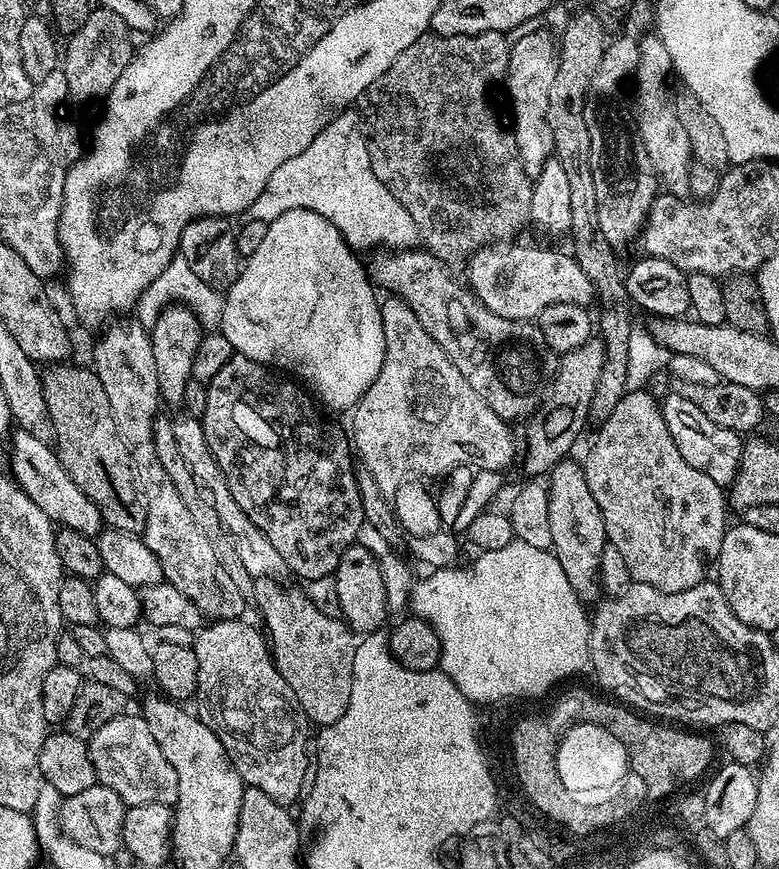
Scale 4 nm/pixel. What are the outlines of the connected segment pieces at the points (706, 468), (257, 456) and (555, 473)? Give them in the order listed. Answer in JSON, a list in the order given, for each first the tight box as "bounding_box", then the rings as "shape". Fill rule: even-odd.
[{"bounding_box":[660,390,742,486],"shape":[[[675,390],[660,404],[662,414],[666,418],[666,430],[670,430],[670,438],[674,438],[674,446],[678,446],[678,454],[694,466],[694,470],[702,470],[714,482],[722,486],[730,486],[736,480],[736,472],[740,468],[740,450],[742,447],[741,433],[726,430],[726,426],[718,426],[710,422],[698,406],[692,405],[687,398],[682,398]]]},{"bounding_box":[202,354,366,580],"shape":[[[234,354],[230,358],[230,362],[226,362],[226,366],[222,366],[222,370],[218,370],[218,374],[214,374],[214,378],[208,381],[207,386],[206,414],[202,421],[206,442],[210,446],[210,454],[215,458],[216,464],[222,470],[226,482],[230,486],[230,494],[234,494],[234,502],[238,502],[238,506],[244,511],[246,518],[250,518],[250,522],[254,522],[254,526],[267,538],[270,546],[274,546],[274,550],[278,550],[278,554],[282,554],[284,567],[289,573],[293,572],[294,575],[301,576],[304,580],[320,580],[323,576],[331,577],[335,573],[338,562],[342,562],[342,554],[346,554],[346,550],[352,544],[357,543],[360,528],[366,522],[362,510],[362,498],[358,492],[358,482],[356,481],[357,465],[354,463],[354,448],[345,429],[343,432],[342,429],[335,428],[323,416],[325,413],[317,407],[313,397],[299,383],[277,374],[267,364],[259,364],[239,354]]]},{"bounding_box":[546,458,608,606],"shape":[[[572,458],[559,460],[546,477],[550,494],[550,534],[552,535],[551,551],[558,558],[562,570],[566,570],[566,579],[574,586],[585,606],[592,606],[601,599],[602,585],[600,563],[604,547],[608,544],[608,535],[602,522],[602,510],[586,486],[586,474],[579,463]]]}]

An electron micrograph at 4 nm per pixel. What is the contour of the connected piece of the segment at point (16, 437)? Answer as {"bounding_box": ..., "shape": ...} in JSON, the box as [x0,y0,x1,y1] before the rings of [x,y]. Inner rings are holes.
{"bounding_box":[11,429,102,538],"shape":[[[15,429],[11,435],[12,446],[11,453],[11,475],[21,490],[46,514],[51,518],[53,525],[60,528],[69,528],[78,530],[90,538],[99,537],[102,531],[102,519],[100,510],[86,496],[70,478],[68,471],[62,466],[60,457],[56,455],[53,445],[46,440],[34,438],[34,434]]]}

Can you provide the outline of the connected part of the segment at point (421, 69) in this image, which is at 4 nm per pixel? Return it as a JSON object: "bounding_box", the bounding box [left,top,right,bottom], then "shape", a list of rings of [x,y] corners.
{"bounding_box":[362,32,533,266],"shape":[[[479,32],[469,36],[438,36],[435,34],[425,34],[419,36],[414,43],[406,46],[398,58],[378,78],[369,88],[364,91],[362,97],[362,116],[366,121],[366,135],[370,141],[372,150],[372,169],[374,174],[388,187],[390,194],[410,210],[414,222],[418,226],[420,244],[433,256],[437,256],[443,264],[455,266],[463,265],[471,257],[473,252],[479,252],[481,248],[486,248],[491,244],[501,242],[512,242],[517,239],[520,227],[530,220],[530,198],[532,197],[533,177],[522,166],[516,139],[512,137],[511,131],[507,127],[500,125],[500,120],[494,113],[488,112],[488,107],[492,104],[492,91],[496,88],[496,83],[503,81],[508,74],[508,49],[507,38],[502,32]]]}

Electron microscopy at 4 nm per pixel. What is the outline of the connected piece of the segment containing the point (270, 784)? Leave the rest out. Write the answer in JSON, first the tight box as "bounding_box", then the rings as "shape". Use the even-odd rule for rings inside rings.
{"bounding_box":[194,618,310,805],"shape":[[[237,618],[234,620],[220,620],[208,622],[203,625],[195,633],[194,649],[198,660],[198,680],[194,697],[194,711],[200,717],[202,722],[206,722],[206,726],[210,726],[210,730],[214,730],[214,734],[218,734],[218,742],[222,742],[222,746],[226,750],[226,754],[232,760],[232,764],[238,770],[238,774],[244,779],[247,787],[257,787],[263,793],[268,794],[270,798],[278,803],[287,805],[288,800],[292,800],[300,792],[300,787],[305,787],[306,781],[310,776],[310,736],[308,740],[308,728],[310,729],[310,721],[304,715],[303,708],[300,707],[296,692],[290,690],[290,686],[286,682],[286,678],[282,678],[282,674],[276,668],[276,663],[272,660],[270,645],[266,639],[265,633],[259,627],[246,623],[245,619]]]}

